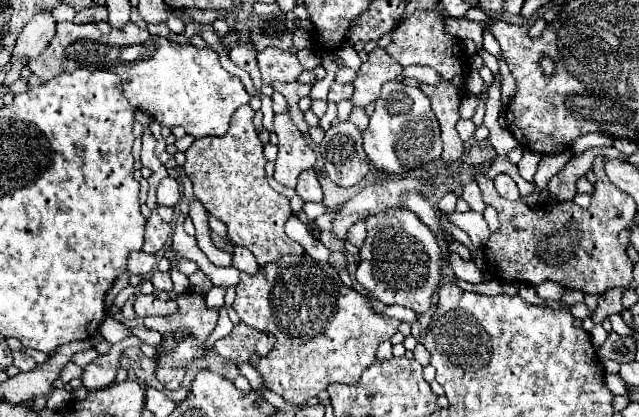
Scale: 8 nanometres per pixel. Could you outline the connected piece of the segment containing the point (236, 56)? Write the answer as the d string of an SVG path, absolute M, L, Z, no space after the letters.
M242 42L242 44L234 46L234 48L230 50L230 60L232 60L236 66L244 68L244 70L252 76L256 90L260 90L260 88L262 88L260 70L258 70L258 64L256 64L256 50L254 50L254 46L252 46L252 44Z

